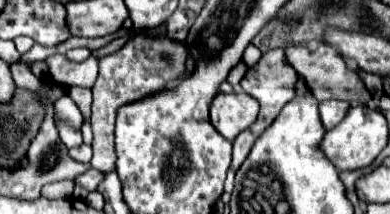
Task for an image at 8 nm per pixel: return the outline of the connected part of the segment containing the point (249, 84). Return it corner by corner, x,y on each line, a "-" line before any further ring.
281,48
265,52
265,54
259,58
259,62
257,62
253,68
247,70
245,78
241,80
241,88
261,104
261,110
259,110
257,120
249,126
249,130
241,132
241,134
233,140
233,162
231,162
231,166
229,166
227,180
225,180
225,192
227,192
227,194
231,194
231,190
233,190
233,176
235,176
235,172
239,170
239,166
243,164
243,160
247,158
247,154
251,152
255,140
273,124
273,120
279,116
279,112
283,110
283,106
293,100
297,78
299,78
299,76
295,74
295,70
291,70
291,66
287,66
287,62
283,62
283,50
281,50

